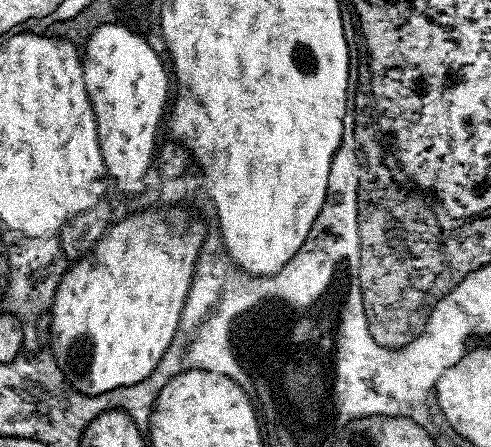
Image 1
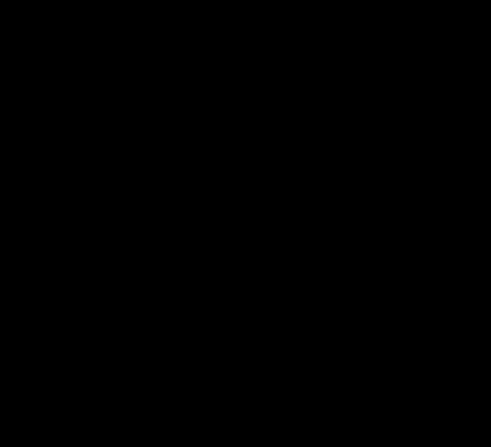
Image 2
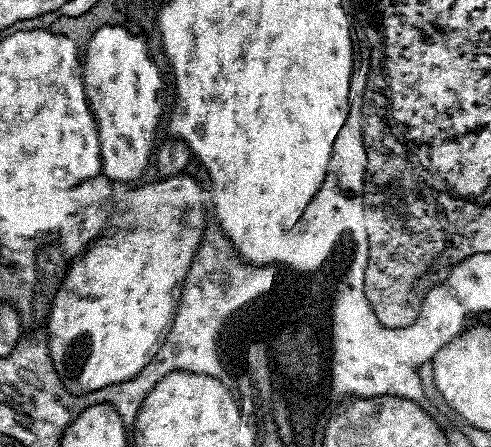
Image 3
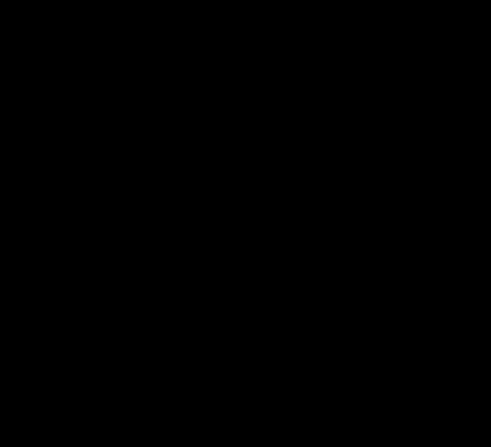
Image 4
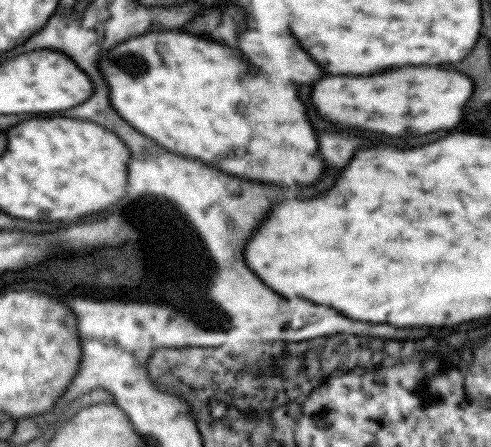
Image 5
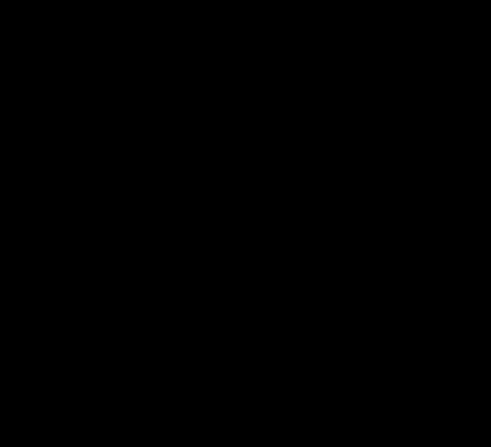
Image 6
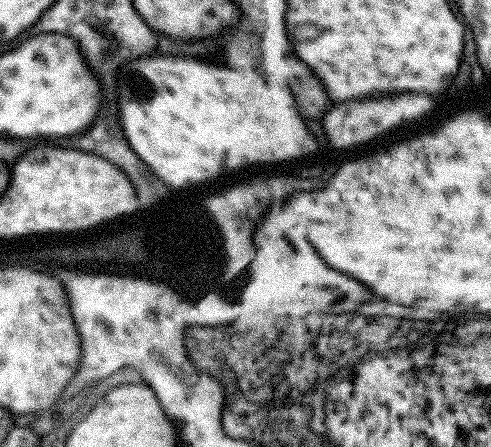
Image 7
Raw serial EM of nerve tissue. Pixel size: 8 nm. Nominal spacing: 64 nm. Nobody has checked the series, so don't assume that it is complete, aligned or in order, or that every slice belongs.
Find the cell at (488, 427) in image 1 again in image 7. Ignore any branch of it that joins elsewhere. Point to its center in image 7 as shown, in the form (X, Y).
(128, 434)

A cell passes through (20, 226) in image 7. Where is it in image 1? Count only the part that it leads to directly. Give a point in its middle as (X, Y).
(205, 430)

